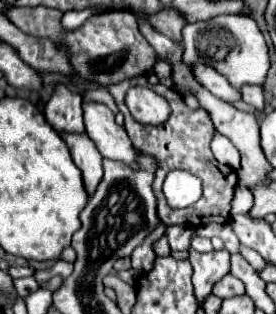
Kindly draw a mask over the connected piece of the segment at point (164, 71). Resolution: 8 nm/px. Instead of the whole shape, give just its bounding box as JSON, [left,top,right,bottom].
[153,61,175,87]

